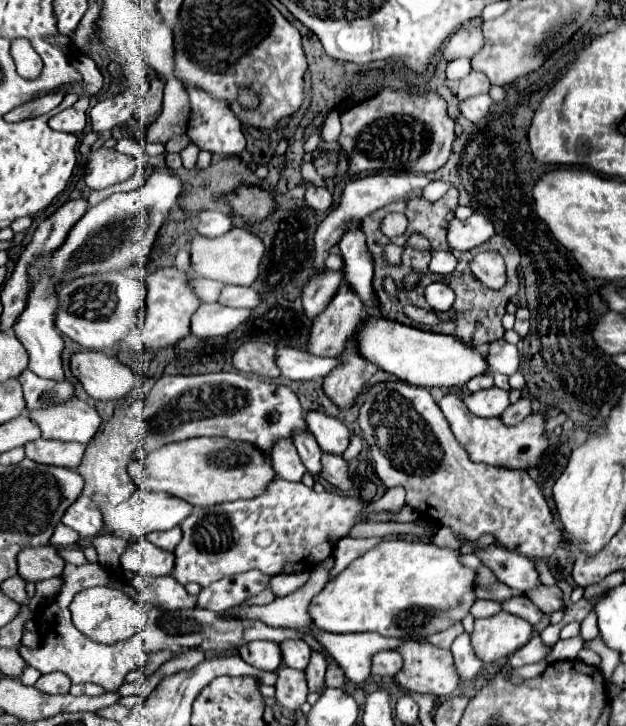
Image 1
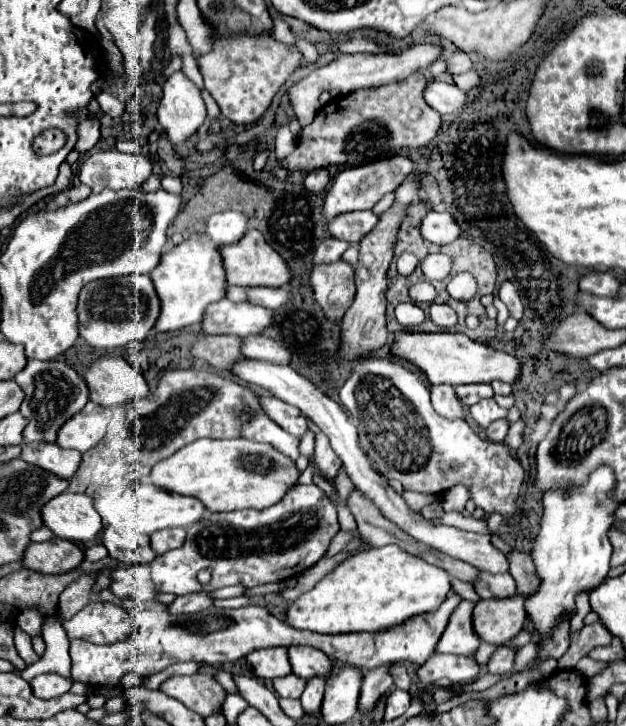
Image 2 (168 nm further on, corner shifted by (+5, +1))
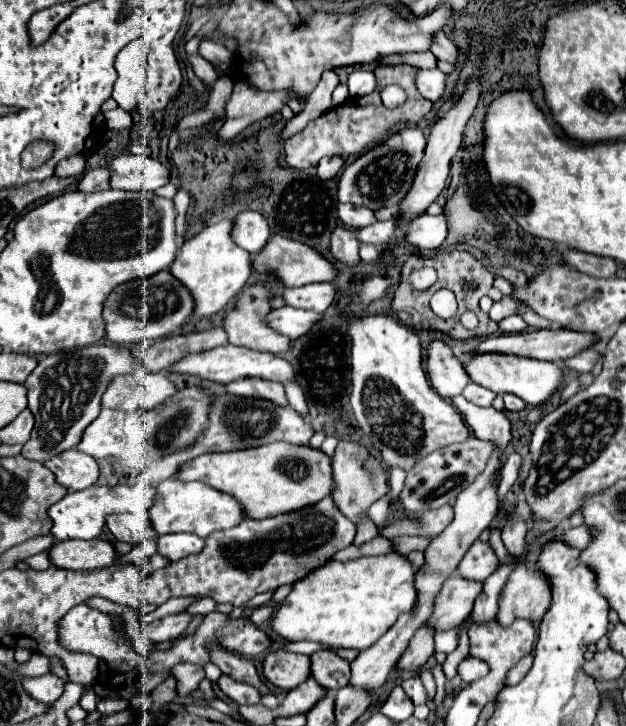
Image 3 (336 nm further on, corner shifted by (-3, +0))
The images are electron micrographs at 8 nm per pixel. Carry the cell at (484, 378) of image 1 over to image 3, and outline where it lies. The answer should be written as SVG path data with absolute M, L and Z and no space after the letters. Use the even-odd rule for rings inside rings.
M469 382L469 384L467 384L467 388L463 390L463 396L465 396L469 402L477 404L477 406L491 406L497 394L495 394L495 392L491 392L491 390L481 388L479 384Z

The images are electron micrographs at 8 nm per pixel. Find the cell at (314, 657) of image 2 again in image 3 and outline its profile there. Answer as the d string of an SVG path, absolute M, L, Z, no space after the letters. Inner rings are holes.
M321 650L311 654L311 678L315 678L323 688L335 692L349 684L349 662L341 656Z

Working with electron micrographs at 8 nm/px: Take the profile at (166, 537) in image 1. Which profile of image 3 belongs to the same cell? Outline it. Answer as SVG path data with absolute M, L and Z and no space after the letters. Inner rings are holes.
M177 532L159 536L157 552L167 560L181 560L203 548L203 538L196 534Z

